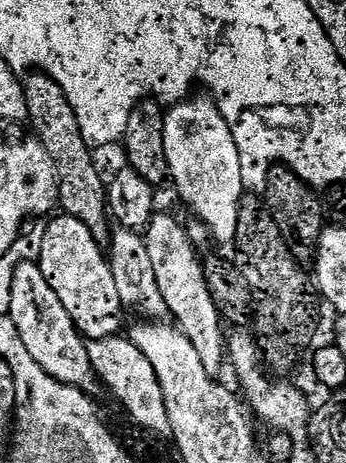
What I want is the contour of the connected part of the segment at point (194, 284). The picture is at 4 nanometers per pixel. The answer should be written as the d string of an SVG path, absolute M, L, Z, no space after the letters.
M160 211L152 217L146 226L146 240L150 251L150 263L154 263L154 279L158 279L158 291L162 291L165 310L169 314L172 312L171 320L194 343L194 349L198 351L198 356L202 359L202 367L206 367L206 371L211 377L219 378L221 376L220 368L223 370L226 365L224 331L221 328L221 316L216 309L213 290L210 288L210 283L208 287L208 281L204 278L204 269L200 266L200 257L196 254L195 247L192 246L191 235L180 226L178 218Z

